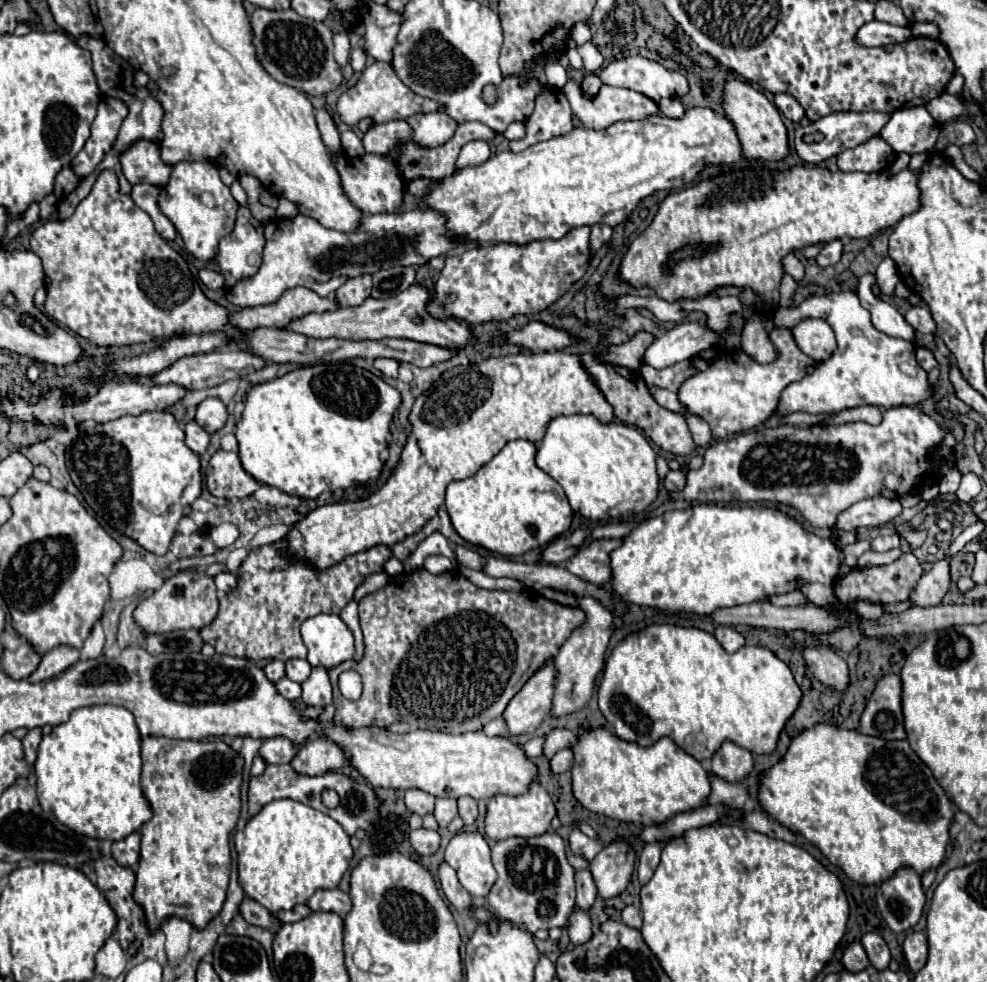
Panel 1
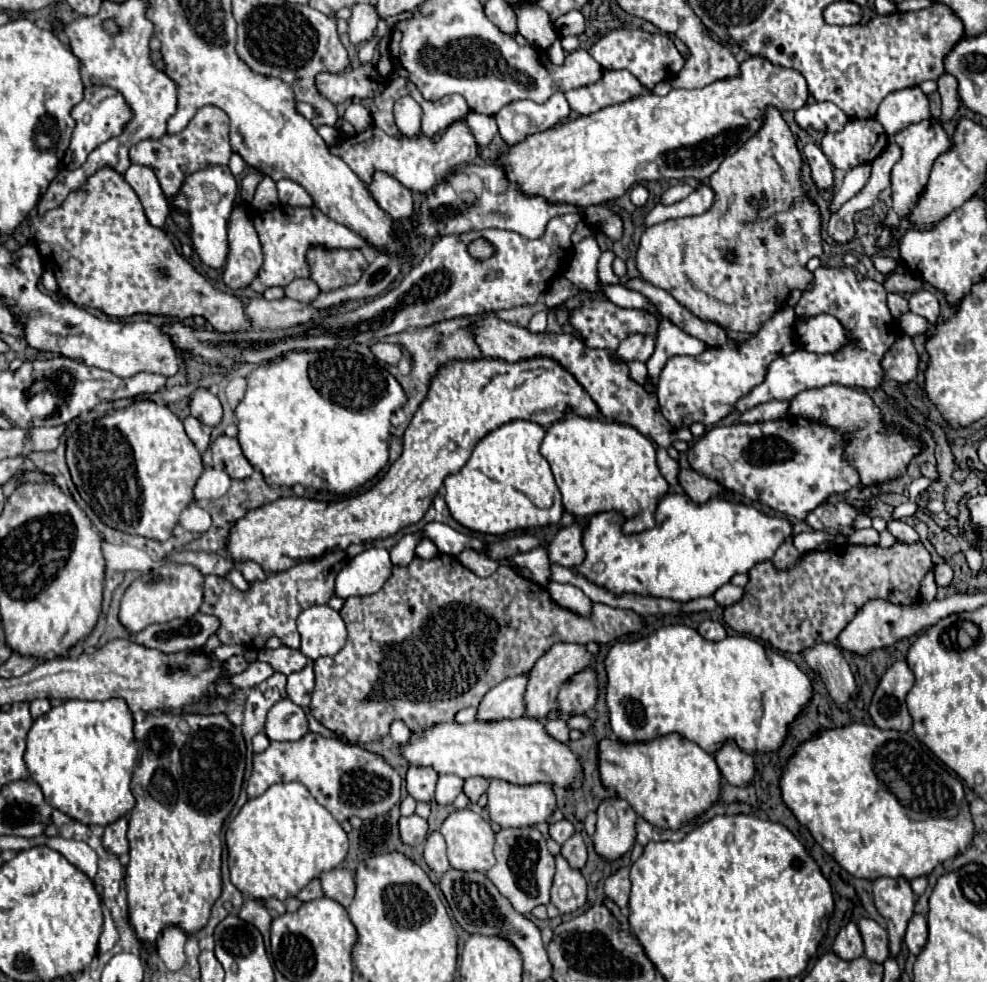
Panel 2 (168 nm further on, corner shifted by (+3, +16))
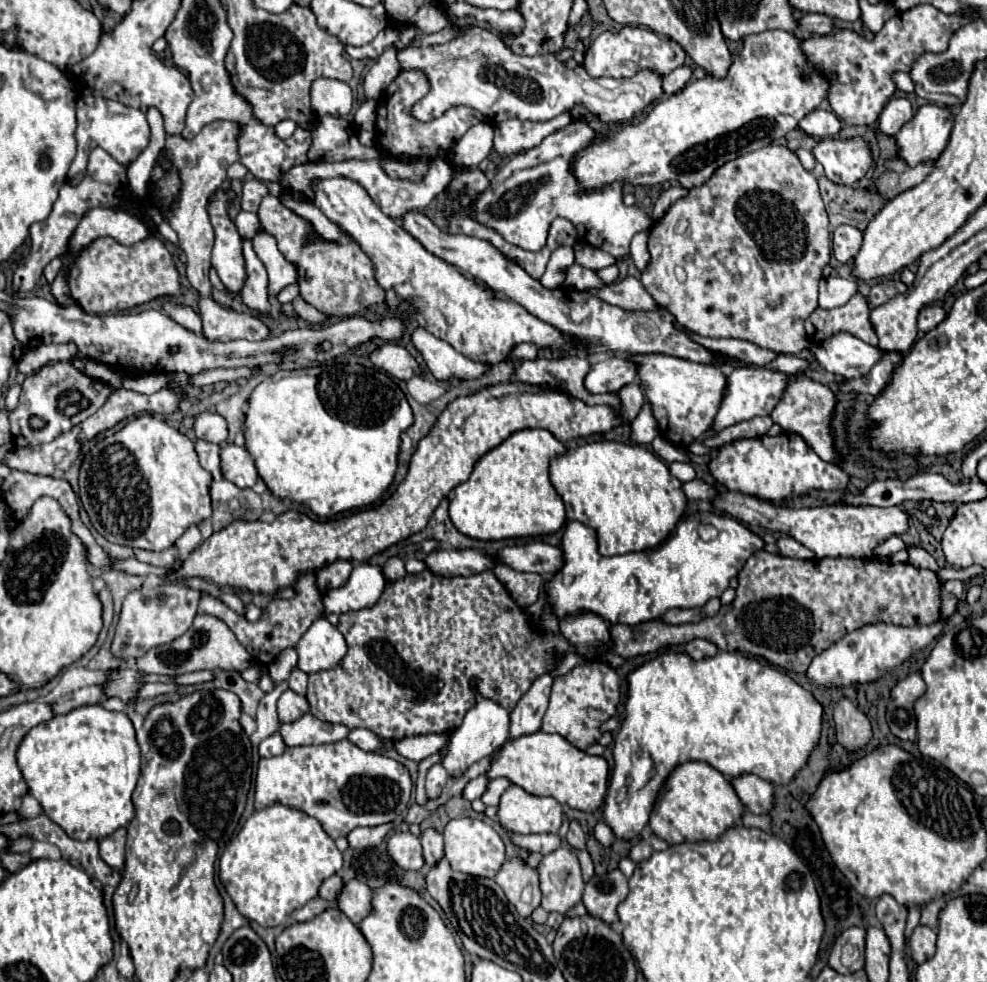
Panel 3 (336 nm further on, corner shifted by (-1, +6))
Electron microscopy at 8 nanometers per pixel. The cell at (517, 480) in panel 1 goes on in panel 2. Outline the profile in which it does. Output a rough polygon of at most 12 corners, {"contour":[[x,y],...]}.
{"contour":[[513,420],[445,478],[451,516],[495,536],[557,524],[543,426]]}

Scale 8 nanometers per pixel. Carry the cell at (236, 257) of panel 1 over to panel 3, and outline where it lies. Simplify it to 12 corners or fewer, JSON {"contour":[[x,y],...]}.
{"contour":[[249,240],[243,254],[249,278],[241,290],[247,308],[267,316],[267,272]]}

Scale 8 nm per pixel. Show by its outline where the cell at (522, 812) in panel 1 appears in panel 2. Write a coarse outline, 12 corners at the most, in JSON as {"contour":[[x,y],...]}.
{"contour":[[491,780],[489,818],[501,828],[547,822],[551,784]]}

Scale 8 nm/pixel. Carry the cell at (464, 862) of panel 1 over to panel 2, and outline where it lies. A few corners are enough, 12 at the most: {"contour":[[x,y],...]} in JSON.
{"contour":[[473,810],[451,812],[441,834],[453,868],[495,866],[493,828]]}

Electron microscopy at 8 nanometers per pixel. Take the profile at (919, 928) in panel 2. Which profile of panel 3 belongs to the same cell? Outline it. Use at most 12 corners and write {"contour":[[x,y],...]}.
{"contour":[[919,924],[909,940],[917,964],[935,954],[935,930]]}

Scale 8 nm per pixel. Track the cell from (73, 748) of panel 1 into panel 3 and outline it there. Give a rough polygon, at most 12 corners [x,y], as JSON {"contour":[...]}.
{"contour":[[95,704],[25,734],[29,794],[73,840],[135,816],[141,750]]}

